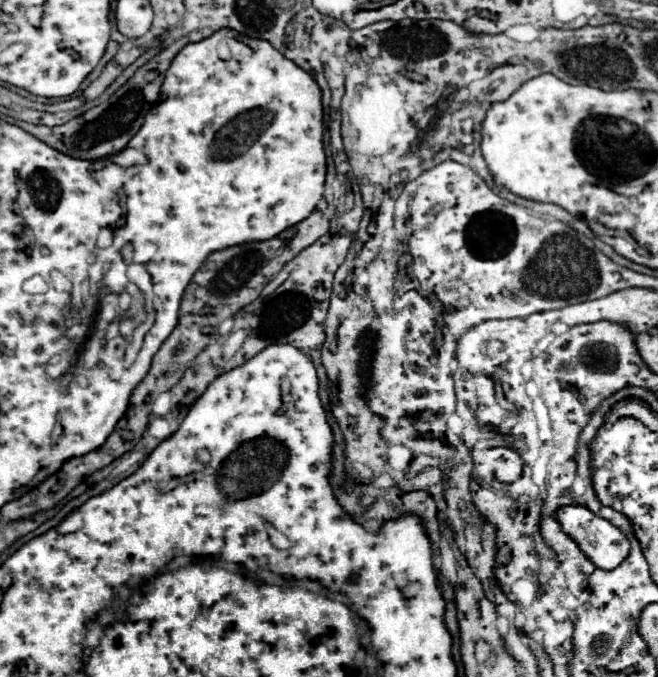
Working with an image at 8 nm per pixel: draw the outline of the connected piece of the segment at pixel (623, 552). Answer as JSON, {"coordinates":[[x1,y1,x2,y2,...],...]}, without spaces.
{"coordinates":[[564,506,556,512,556,518,562,524,564,532,568,536,572,536,578,542,578,546,582,548,582,552,602,570,612,570,612,568,620,566,622,560,626,560,626,556,630,554,630,542,628,542,626,534,612,522,592,514,586,506]]}

